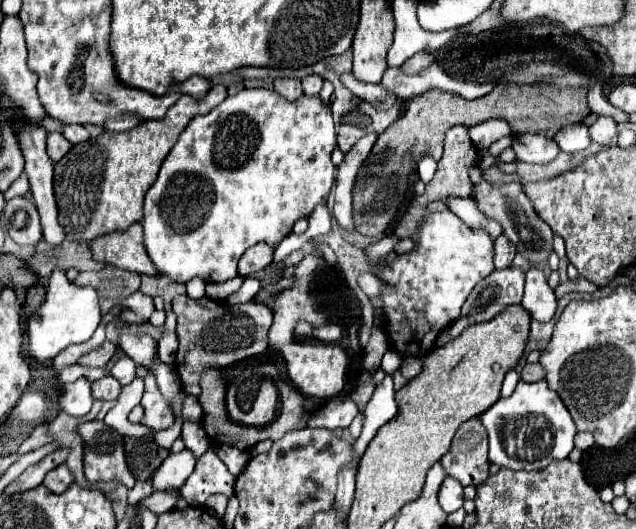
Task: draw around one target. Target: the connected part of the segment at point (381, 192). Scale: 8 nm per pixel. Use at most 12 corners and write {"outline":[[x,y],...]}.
{"outline":[[435,88],[377,138],[353,186],[355,230],[381,236],[419,156],[457,124],[499,116],[551,138],[591,114],[585,88]]}

